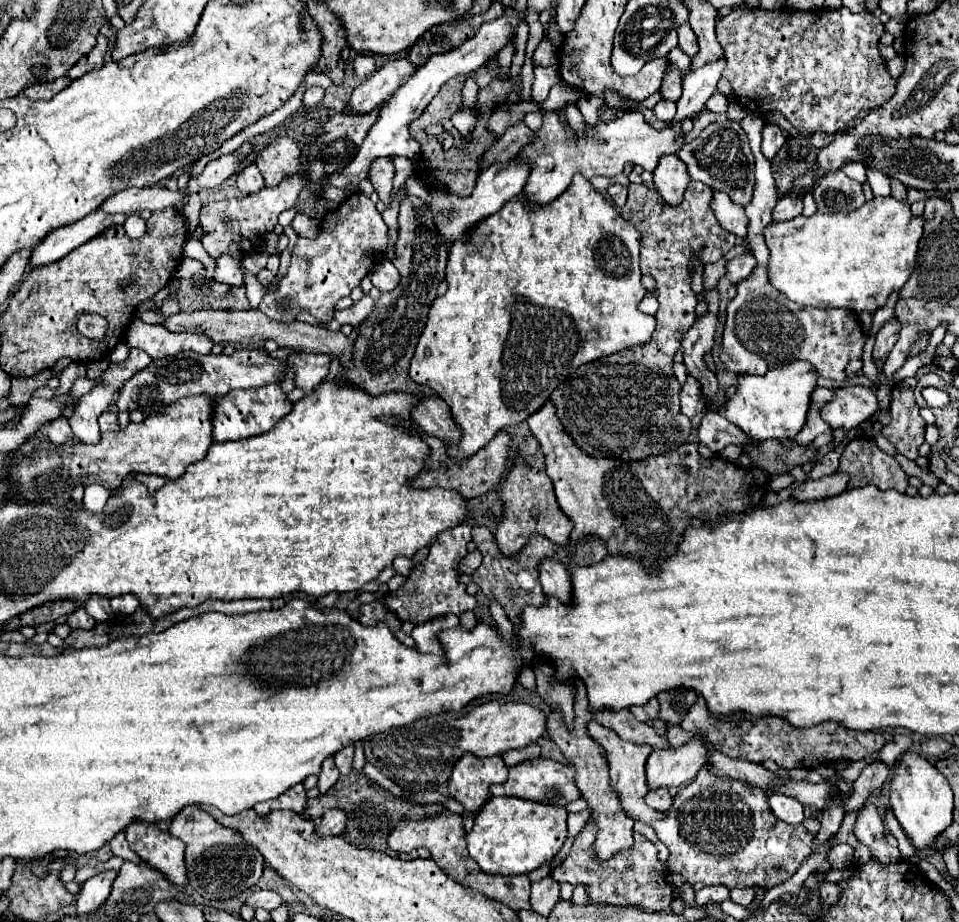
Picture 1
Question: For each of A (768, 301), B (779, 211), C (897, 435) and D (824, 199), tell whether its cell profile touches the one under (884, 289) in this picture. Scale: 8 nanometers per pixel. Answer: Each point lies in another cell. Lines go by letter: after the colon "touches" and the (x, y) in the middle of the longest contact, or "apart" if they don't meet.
A: touches (785, 294)
B: touches (787, 220)
C: apart
D: touches (841, 212)

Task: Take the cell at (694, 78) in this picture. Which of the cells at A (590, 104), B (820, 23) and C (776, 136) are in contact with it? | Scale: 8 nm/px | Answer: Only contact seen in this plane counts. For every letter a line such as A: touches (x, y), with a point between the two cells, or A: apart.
A: apart
B: touches (727, 63)
C: apart

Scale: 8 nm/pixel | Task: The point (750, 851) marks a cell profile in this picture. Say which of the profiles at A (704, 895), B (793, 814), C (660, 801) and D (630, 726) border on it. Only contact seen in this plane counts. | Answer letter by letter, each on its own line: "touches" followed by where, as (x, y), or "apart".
A: touches (713, 885)
B: touches (777, 817)
C: touches (651, 806)
D: touches (620, 736)

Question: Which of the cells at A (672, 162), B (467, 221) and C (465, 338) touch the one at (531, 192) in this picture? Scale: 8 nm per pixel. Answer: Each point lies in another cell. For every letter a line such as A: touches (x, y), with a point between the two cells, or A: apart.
A: touches (660, 156)
B: touches (530, 172)
C: touches (565, 189)

